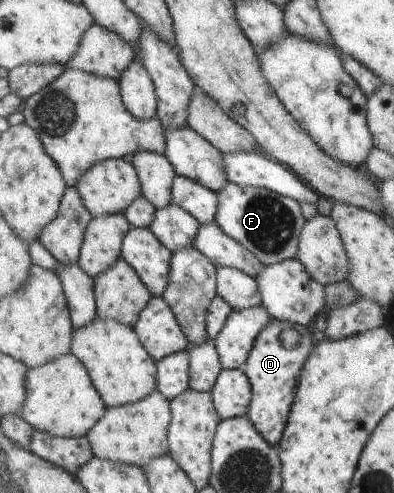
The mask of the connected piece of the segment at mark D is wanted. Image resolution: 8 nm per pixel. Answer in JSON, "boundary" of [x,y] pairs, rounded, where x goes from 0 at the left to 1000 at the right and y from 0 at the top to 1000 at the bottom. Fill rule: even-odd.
{"boundary":[[[688,645],[683,657],[657,673],[642,698],[642,706],[627,726],[624,742],[617,746],[622,763],[632,769],[640,799],[627,844],[657,880],[695,907],[711,897],[744,809],[756,781],[756,763],[794,706],[797,690],[777,661],[744,657],[728,651],[706,651]],[[751,667],[764,682],[759,698],[749,706],[723,706],[708,690],[708,677],[718,669]]]}

